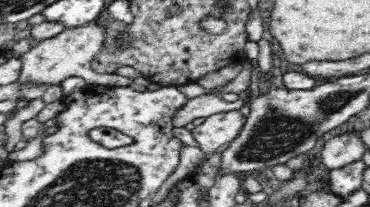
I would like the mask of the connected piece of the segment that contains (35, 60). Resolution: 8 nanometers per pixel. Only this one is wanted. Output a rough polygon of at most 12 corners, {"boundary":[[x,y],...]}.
{"boundary":[[94,21],[64,29],[26,53],[20,85],[124,87],[135,80],[92,70],[104,41]]}

